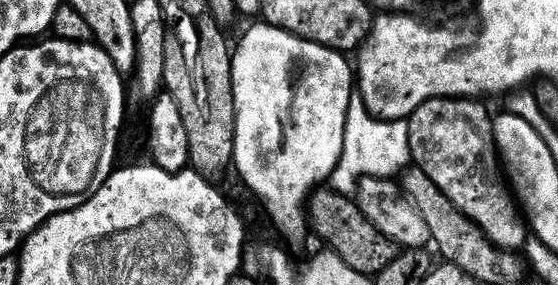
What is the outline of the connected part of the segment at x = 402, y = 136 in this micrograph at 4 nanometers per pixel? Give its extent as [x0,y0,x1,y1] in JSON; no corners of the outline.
[332,102,411,197]

